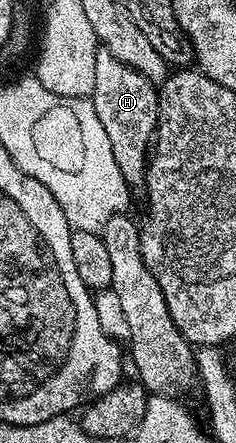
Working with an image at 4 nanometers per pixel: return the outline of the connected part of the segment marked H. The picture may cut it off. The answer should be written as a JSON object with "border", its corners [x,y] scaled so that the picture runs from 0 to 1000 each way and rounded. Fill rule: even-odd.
{"border":[[[424,111],[407,120],[407,192],[390,230],[441,302],[475,327],[475,354],[525,391],[525,409],[585,427],[619,411],[619,370],[644,339],[653,293],[669,280],[669,196],[576,156],[492,138],[475,120]]]}

